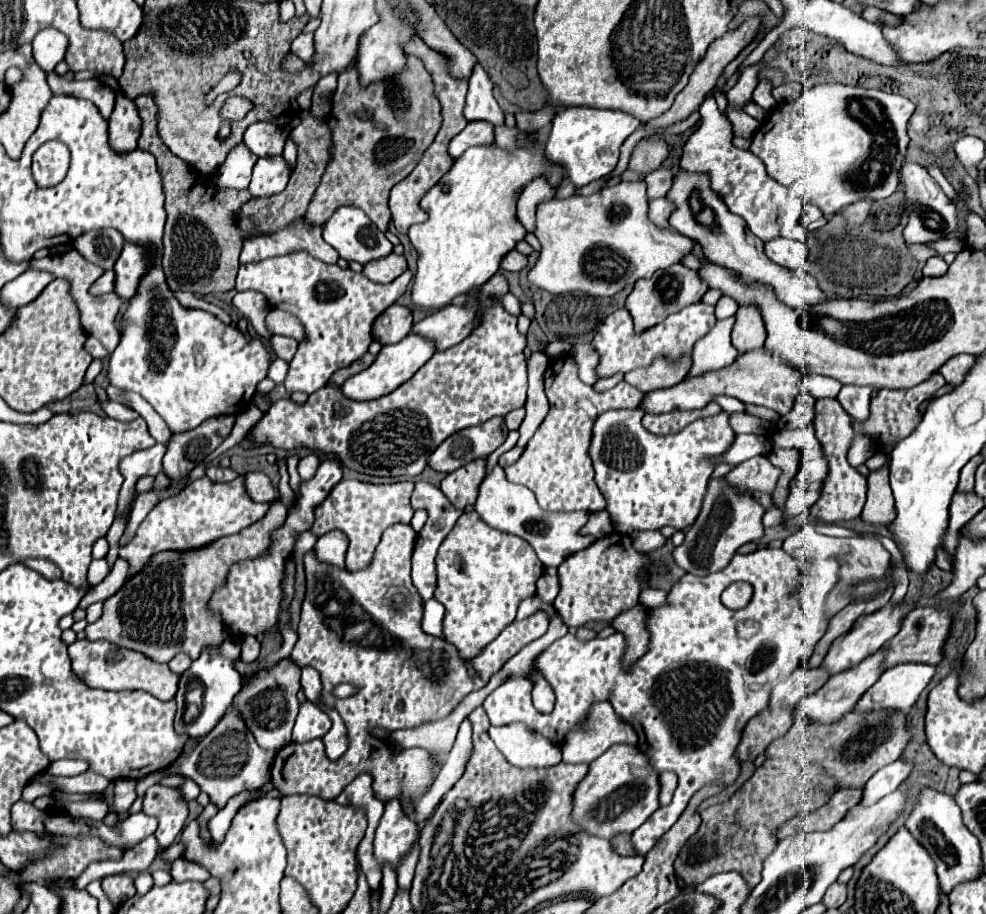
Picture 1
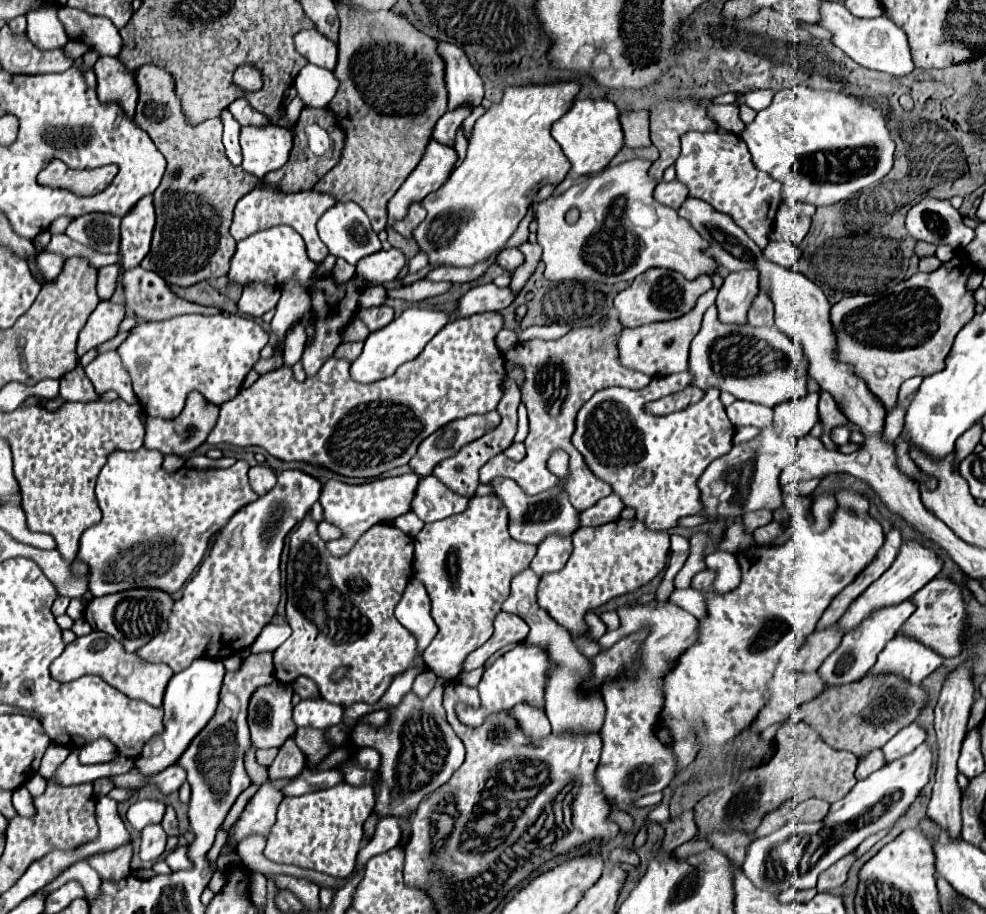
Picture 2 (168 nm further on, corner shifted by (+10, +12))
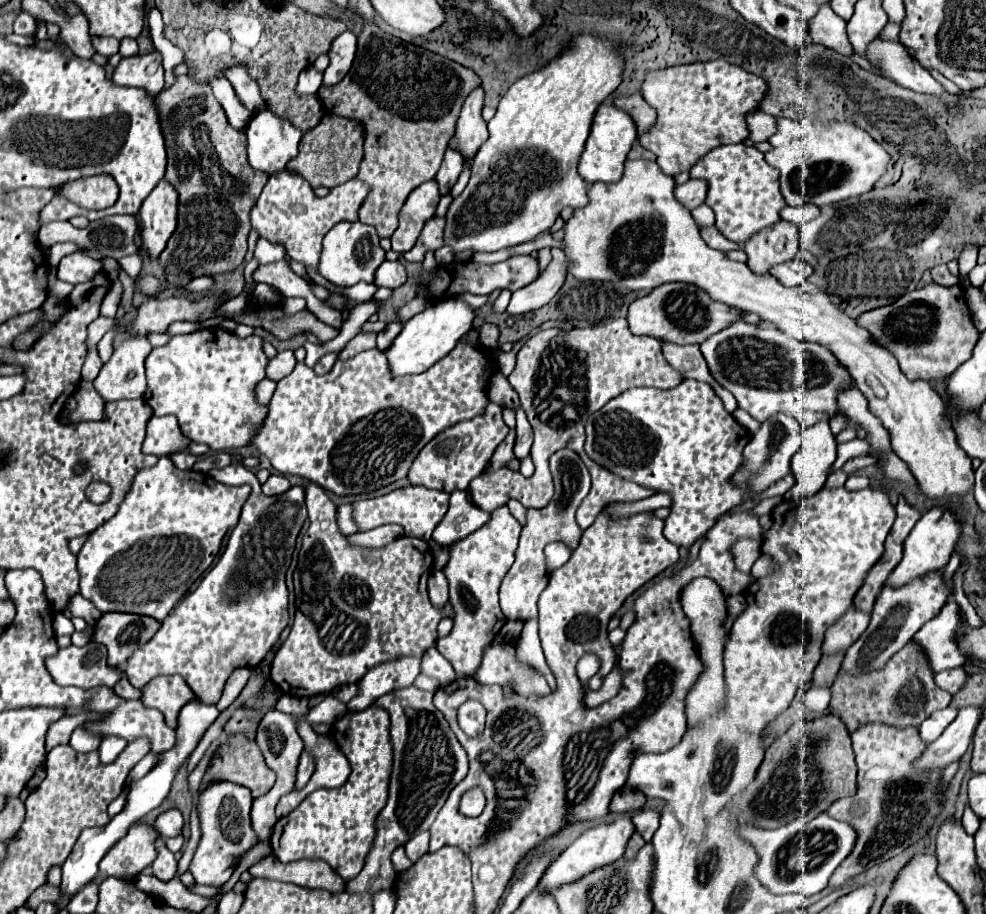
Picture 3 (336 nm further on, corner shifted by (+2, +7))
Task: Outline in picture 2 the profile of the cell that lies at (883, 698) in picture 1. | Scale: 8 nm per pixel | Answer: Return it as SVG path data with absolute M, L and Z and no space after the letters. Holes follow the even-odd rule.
M896 635L878 655L878 661L868 671L868 675L898 675L908 683L920 683L936 667L940 667L944 657L936 655L932 649L916 643L910 637Z

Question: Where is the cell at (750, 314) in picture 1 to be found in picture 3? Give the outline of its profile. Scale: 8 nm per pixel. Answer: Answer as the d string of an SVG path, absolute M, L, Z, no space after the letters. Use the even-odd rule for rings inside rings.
M776 222L768 228L762 228L744 244L748 254L748 268L754 272L766 274L768 268L784 260L792 260L798 250L798 226L792 222Z

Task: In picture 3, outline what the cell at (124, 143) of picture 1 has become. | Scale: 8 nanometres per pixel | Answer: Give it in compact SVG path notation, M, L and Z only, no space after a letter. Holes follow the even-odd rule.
M150 52L144 56L122 58L120 66L114 70L112 80L120 86L146 88L150 94L156 94L164 86L164 68L160 52Z

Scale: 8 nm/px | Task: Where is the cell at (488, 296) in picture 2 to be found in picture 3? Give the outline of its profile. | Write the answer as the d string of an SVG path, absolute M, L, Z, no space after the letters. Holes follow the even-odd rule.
M553 247L551 249L552 262L548 264L546 270L540 272L536 282L528 284L526 288L520 288L512 294L512 300L508 304L508 312L512 314L526 314L532 310L538 310L546 306L556 292L562 288L566 280L566 270L568 270L568 258L562 250Z

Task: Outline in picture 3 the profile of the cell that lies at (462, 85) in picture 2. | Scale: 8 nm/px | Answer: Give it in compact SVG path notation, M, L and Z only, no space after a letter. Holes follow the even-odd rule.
M476 88L470 92L470 96L464 102L462 114L458 118L456 134L450 140L450 148L460 152L464 158L464 164L472 164L474 154L478 152L480 144L488 138L488 128L486 122L482 120L482 106L484 106L484 90Z

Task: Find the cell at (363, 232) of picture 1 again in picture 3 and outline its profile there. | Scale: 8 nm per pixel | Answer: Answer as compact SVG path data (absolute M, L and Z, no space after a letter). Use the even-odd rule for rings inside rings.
M340 222L336 224L326 236L324 236L324 246L322 246L322 256L318 262L318 274L328 280L334 286L340 288L348 288L354 286L356 282L364 280L368 284L374 282L374 272L376 268L384 262L384 250L378 244L378 234L372 226L364 226L360 222L348 224L348 222Z

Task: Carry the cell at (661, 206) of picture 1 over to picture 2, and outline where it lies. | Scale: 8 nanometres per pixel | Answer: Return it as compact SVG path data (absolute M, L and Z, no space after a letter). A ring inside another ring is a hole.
M660 181L654 189L654 199L666 207L672 207L672 209L678 209L680 203L688 197L688 189L680 183L680 181Z

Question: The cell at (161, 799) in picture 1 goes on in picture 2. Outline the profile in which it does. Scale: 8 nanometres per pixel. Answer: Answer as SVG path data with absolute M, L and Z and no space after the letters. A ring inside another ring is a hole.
M160 823L144 827L142 843L140 843L140 859L146 861L146 863L156 861L164 853L164 849L166 849L166 837L168 835L164 833Z

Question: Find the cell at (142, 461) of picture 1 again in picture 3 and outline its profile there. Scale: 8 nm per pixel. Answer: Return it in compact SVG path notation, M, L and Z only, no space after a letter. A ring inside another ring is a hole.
M162 456L156 466L136 474L136 480L120 504L118 514L92 532L82 546L78 554L80 594L100 612L132 612L162 622L176 602L186 596L190 588L208 572L220 550L222 538L238 522L250 490L250 484L226 486L202 472L182 472L170 458Z

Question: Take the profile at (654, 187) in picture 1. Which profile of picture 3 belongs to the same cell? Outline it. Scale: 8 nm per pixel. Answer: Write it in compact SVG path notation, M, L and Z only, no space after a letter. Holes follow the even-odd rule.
M712 60L652 70L646 74L640 92L646 102L658 110L658 116L652 128L644 132L638 142L656 154L656 164L662 172L676 176L690 170L710 150L748 140L750 132L746 116L760 108L768 84L736 64Z

